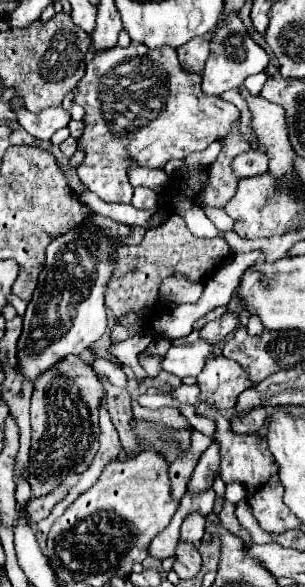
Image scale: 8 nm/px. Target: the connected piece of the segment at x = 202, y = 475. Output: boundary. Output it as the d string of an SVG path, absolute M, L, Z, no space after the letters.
M213 442L199 458L199 464L197 464L197 468L189 480L189 492L195 494L195 492L201 492L205 488L211 488L213 478L219 472L219 462L221 462L219 446Z

